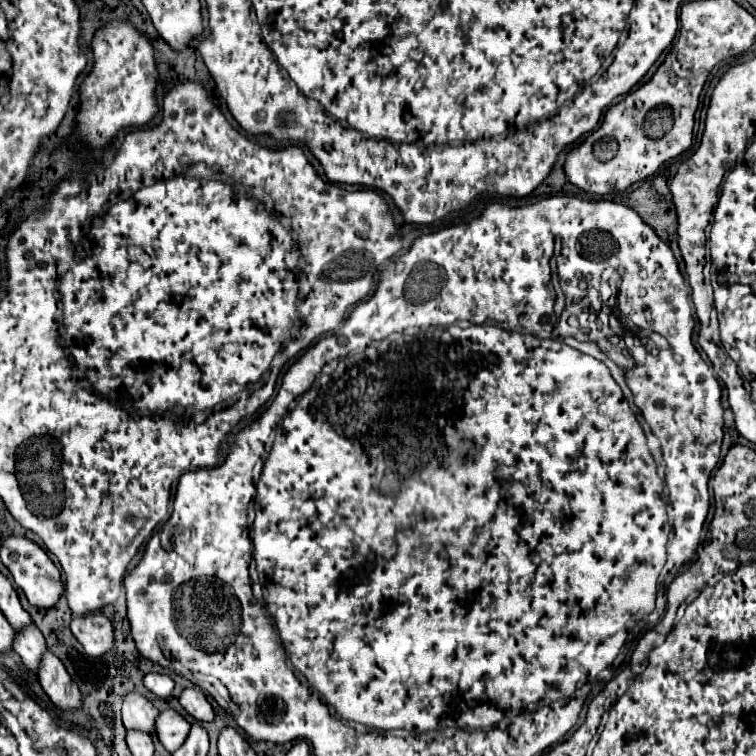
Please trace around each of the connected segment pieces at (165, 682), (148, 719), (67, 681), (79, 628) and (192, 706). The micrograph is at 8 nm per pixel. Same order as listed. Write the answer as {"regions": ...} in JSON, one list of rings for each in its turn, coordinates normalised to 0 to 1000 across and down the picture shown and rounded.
{"regions":[[[[209,889],[193,892],[190,894],[190,907],[193,907],[193,913],[198,913],[209,923],[222,923],[230,913],[228,897],[220,894],[220,892],[209,892]]],[[[180,913],[169,915],[161,931],[161,952],[169,966],[188,966],[196,971],[206,968],[209,939]]],[[[63,860],[58,865],[50,899],[63,918],[63,923],[77,934],[79,939],[103,939],[108,937],[108,918],[103,907],[98,907],[98,899],[87,889],[85,878]]],[[[114,812],[95,820],[95,839],[111,854],[114,865],[135,868],[151,857],[151,831],[138,812]]],[[[246,910],[246,913],[241,913],[238,931],[262,955],[280,955],[283,947],[286,947],[283,937],[278,934],[278,929],[272,926],[272,921],[270,921],[270,915],[265,910]]]]}

